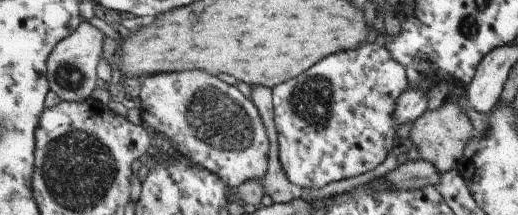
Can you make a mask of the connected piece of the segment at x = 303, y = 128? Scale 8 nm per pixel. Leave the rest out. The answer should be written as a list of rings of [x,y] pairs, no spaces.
[[[378,32],[374,42],[328,55],[301,75],[272,88],[279,161],[283,173],[297,189],[320,189],[332,182],[373,171],[394,148],[398,126],[393,111],[401,93],[409,88],[409,81],[405,67],[385,49],[387,41],[387,34]]]

